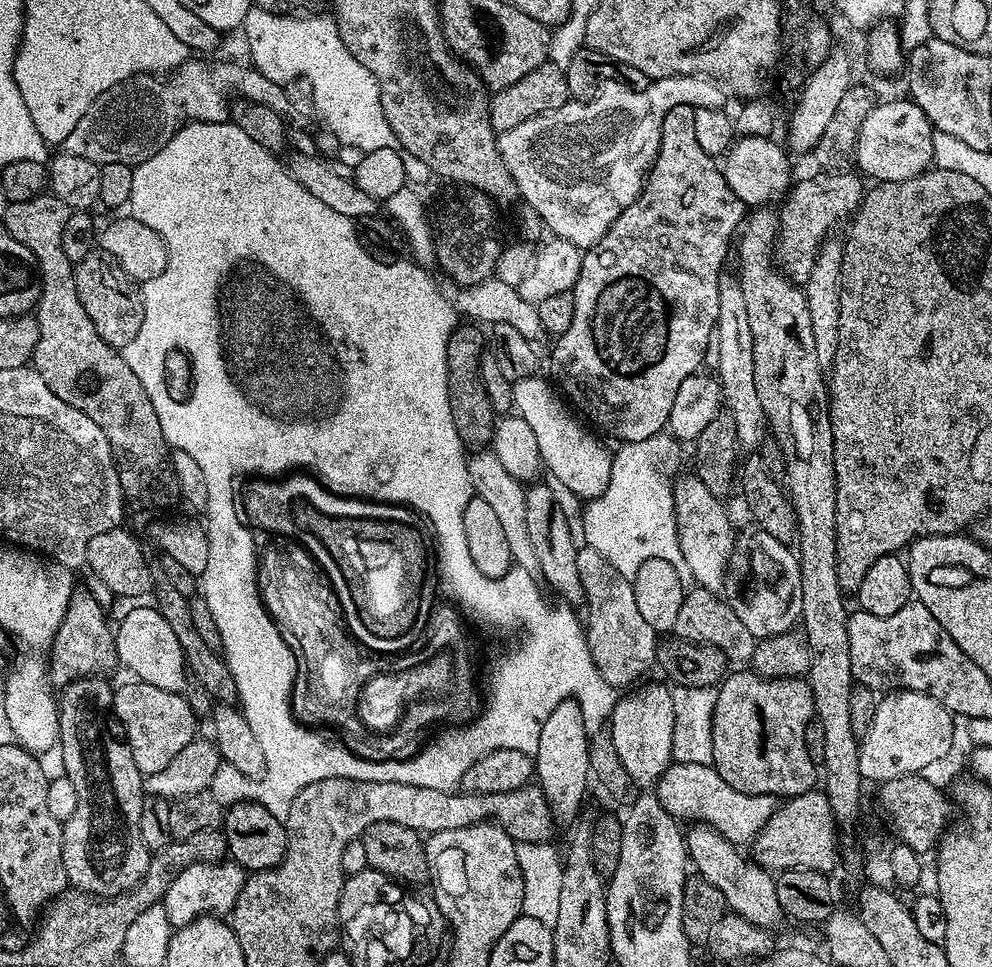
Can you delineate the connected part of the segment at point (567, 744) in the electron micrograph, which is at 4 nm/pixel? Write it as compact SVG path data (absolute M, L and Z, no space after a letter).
M575 699L564 700L547 718L534 755L534 776L544 791L548 809L557 825L577 823L576 815L588 788L588 776L590 780L589 743L590 734L583 728L583 710Z

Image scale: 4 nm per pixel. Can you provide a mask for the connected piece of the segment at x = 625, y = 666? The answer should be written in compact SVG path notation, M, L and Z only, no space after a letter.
M580 546L576 553L578 576L582 578L584 591L583 607L588 608L586 635L590 654L602 678L618 690L622 684L628 684L654 668L658 633L642 618L629 577L618 574L612 563L598 554L598 550Z

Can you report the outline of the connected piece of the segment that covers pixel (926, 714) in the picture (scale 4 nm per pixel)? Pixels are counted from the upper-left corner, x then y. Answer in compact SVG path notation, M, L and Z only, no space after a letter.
M893 690L877 703L874 710L874 722L870 722L870 730L860 740L860 774L865 781L876 780L883 782L902 778L903 776L915 776L923 773L923 768L936 764L948 756L952 748L952 739L956 736L956 724L953 713L938 702L930 694L910 692L907 690Z

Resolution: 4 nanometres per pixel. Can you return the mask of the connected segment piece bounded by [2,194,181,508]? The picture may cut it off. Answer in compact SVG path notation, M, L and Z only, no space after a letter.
M45 194L35 196L24 202L14 202L2 213L2 222L6 230L26 250L34 254L37 266L40 267L40 303L34 309L38 322L38 346L34 346L30 364L37 374L74 410L82 410L86 418L98 422L102 434L112 447L112 458L118 474L120 485L124 491L124 499L129 505L141 504L144 508L168 508L172 503L181 499L178 478L172 465L172 451L168 439L162 434L162 422L158 422L158 414L154 414L154 402L150 402L150 394L142 390L142 382L138 382L138 374L126 366L126 358L121 349L110 346L98 334L94 322L90 322L90 314L86 314L86 306L82 306L82 298L78 298L76 289L76 269L74 260L67 256L63 244L63 232L70 215L66 202L57 196Z

